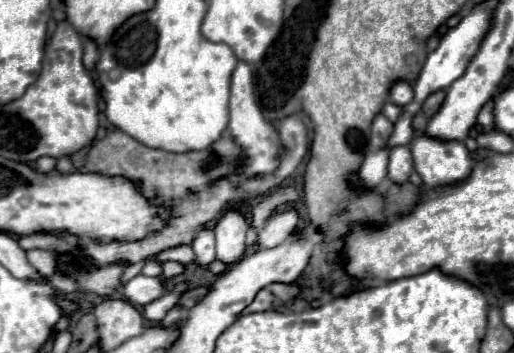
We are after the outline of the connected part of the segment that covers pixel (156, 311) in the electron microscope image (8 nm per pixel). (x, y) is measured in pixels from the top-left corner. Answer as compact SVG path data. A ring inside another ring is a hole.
M178 285L174 291L164 293L160 299L148 303L148 305L144 307L144 317L146 317L146 319L152 319L152 321L164 319L164 315L176 305L176 301L178 301L178 297L180 297L182 291L184 291L184 285Z

